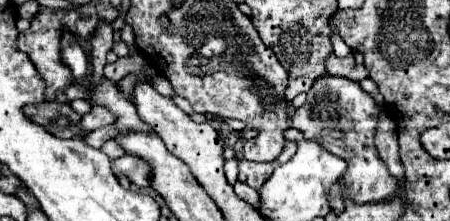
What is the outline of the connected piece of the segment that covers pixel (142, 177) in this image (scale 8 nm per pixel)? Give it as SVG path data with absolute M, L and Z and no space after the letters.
M125 154L123 158L113 160L113 172L115 174L127 174L127 178L135 184L135 186L149 186L151 184L151 166L143 162L143 158L139 156L131 156Z

